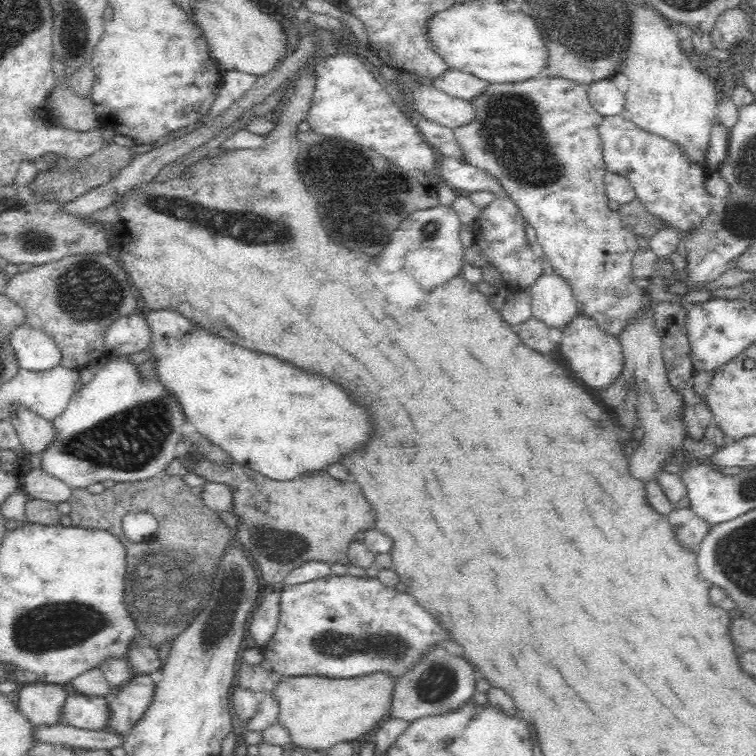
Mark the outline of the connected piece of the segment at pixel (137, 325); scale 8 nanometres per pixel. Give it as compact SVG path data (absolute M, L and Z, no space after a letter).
M134 314L118 319L108 329L107 350L110 353L136 354L151 348L153 332L145 314Z

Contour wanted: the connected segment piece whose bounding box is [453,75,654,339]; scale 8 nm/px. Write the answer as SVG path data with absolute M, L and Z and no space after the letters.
M545 75L529 80L526 83L492 83L490 92L484 92L482 96L474 98L471 102L475 104L477 110L476 120L466 126L453 129L457 148L460 148L462 151L462 161L469 165L486 168L497 175L507 196L516 202L523 218L536 230L537 242L541 244L545 258L550 260L550 264L552 264L556 274L560 275L560 278L564 279L564 282L572 288L578 307L578 314L584 316L584 318L592 319L592 322L596 323L596 326L601 331L612 335L616 339L624 331L627 331L628 327L634 327L636 323L642 323L644 319L647 319L648 310L650 310L650 306L654 302L652 302L652 296L648 294L646 289L634 284L632 259L639 249L638 242L636 242L637 237L623 225L619 217L619 211L612 210L607 205L609 200L604 194L603 183L603 176L607 172L601 159L600 135L597 131L597 124L600 122L602 114L592 106L589 96L589 85L564 77Z

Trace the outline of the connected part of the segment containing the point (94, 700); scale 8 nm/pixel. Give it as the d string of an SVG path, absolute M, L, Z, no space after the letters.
M70 691L67 708L67 724L76 728L100 730L112 722L112 708L104 696L86 696Z

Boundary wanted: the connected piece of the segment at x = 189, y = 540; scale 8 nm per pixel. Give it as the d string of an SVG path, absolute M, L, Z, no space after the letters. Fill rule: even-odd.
M163 472L150 479L116 482L101 494L90 494L86 489L74 487L69 499L72 524L82 528L102 528L114 532L127 546L128 574L126 582L127 609L138 620L146 640L154 647L166 639L173 639L188 620L206 605L209 584L213 578L214 564L221 549L233 538L234 530L220 518L222 512L210 509L204 503L204 487L189 486L182 475ZM133 512L146 512L156 519L156 530L146 542L132 542L124 532L123 518Z

